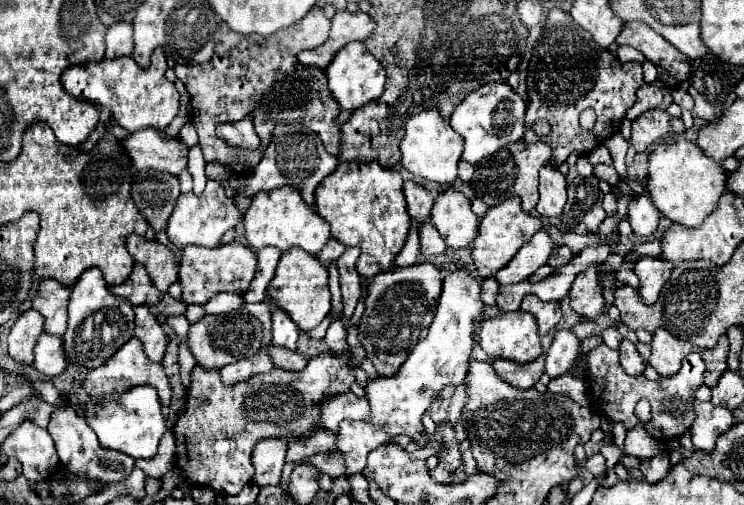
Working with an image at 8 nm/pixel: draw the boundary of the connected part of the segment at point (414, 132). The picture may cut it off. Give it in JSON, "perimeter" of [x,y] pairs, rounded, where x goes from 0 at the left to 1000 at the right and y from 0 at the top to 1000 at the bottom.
{"perimeter":[[[586,214],[570,218],[554,230],[554,238],[548,238],[546,246],[546,265],[538,281],[540,301],[538,325],[556,349],[567,349],[589,364],[608,364],[616,352],[616,317],[621,285],[624,281],[618,277],[618,265],[610,261],[602,242],[597,242],[597,234],[591,230],[591,222],[586,222]]]}

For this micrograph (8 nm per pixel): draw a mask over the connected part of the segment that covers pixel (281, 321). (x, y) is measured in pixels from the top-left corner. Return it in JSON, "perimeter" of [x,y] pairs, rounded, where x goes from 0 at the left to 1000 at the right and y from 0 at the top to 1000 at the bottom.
{"perimeter":[[[358,586],[358,598],[366,610],[366,638],[368,638],[368,650],[366,650],[368,653],[366,681],[382,685],[387,693],[398,693],[398,677],[401,677],[401,665],[403,665],[398,642],[392,642],[392,634],[387,634],[387,626],[382,618],[376,618],[366,602],[366,594],[360,594],[360,586]]]}

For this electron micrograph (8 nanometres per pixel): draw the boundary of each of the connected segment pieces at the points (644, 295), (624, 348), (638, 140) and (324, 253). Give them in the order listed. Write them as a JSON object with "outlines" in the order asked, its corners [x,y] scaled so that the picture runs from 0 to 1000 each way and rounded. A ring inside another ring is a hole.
{"outlines":[[[[860,511],[855,519],[852,539],[860,550],[858,586],[866,602],[882,598],[882,590],[887,582],[887,570],[898,554],[903,531],[906,531],[906,523],[892,523],[890,515],[882,515],[882,511]]],[[[836,673],[836,681],[833,681],[833,721],[847,745],[860,745],[866,737],[866,729],[868,729],[868,721],[860,709],[855,685],[849,677],[844,677],[844,673]]],[[[884,214],[876,222],[866,222],[866,230],[849,242],[849,269],[847,281],[855,301],[866,301],[879,277],[895,265],[919,265],[919,242],[914,234],[901,230],[895,218],[887,222]]],[[[441,475],[438,479],[438,487],[425,503],[425,507],[430,507],[430,519],[449,519],[449,515],[454,515],[454,507],[460,507],[460,499],[465,495],[465,487],[462,483],[457,483],[454,475]]]]}

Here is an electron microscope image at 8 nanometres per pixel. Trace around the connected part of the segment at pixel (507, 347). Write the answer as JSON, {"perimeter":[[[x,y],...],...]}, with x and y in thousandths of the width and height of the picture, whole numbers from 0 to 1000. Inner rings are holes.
{"perimeter":[[[710,618],[672,622],[651,634],[645,650],[645,685],[661,709],[696,721],[715,717],[728,701],[720,634],[710,626]]]}

